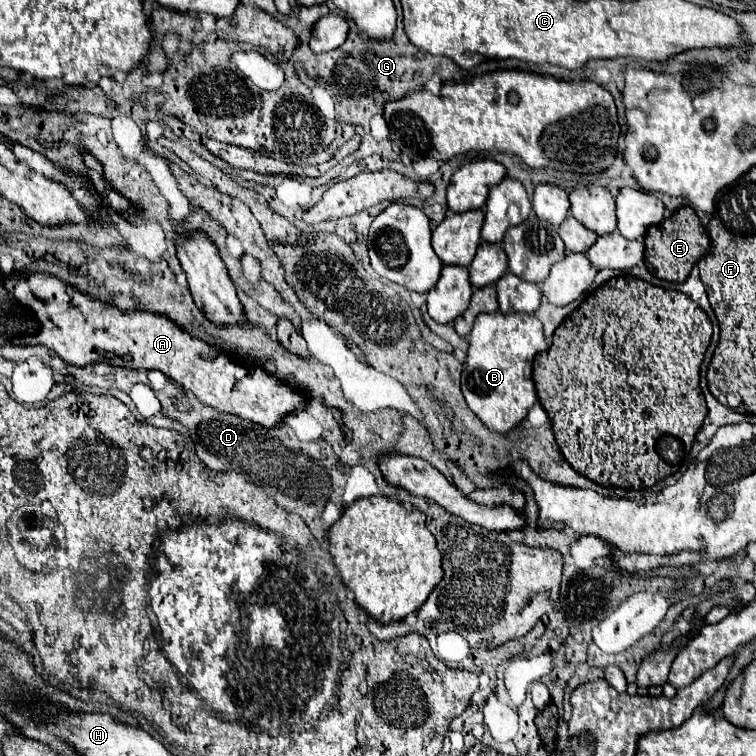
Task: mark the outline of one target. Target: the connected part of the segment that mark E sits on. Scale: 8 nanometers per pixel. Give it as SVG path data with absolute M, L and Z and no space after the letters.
M683 206L673 212L671 218L663 220L657 226L651 226L645 234L645 262L653 276L667 282L685 282L691 268L707 254L711 248L711 240L699 222L695 210L691 206Z

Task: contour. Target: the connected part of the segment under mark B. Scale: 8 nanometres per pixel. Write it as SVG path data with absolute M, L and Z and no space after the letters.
M479 314L469 334L469 350L461 374L461 390L467 406L491 430L507 434L525 420L531 406L537 402L535 384L531 378L533 358L547 350L541 322L531 314Z

